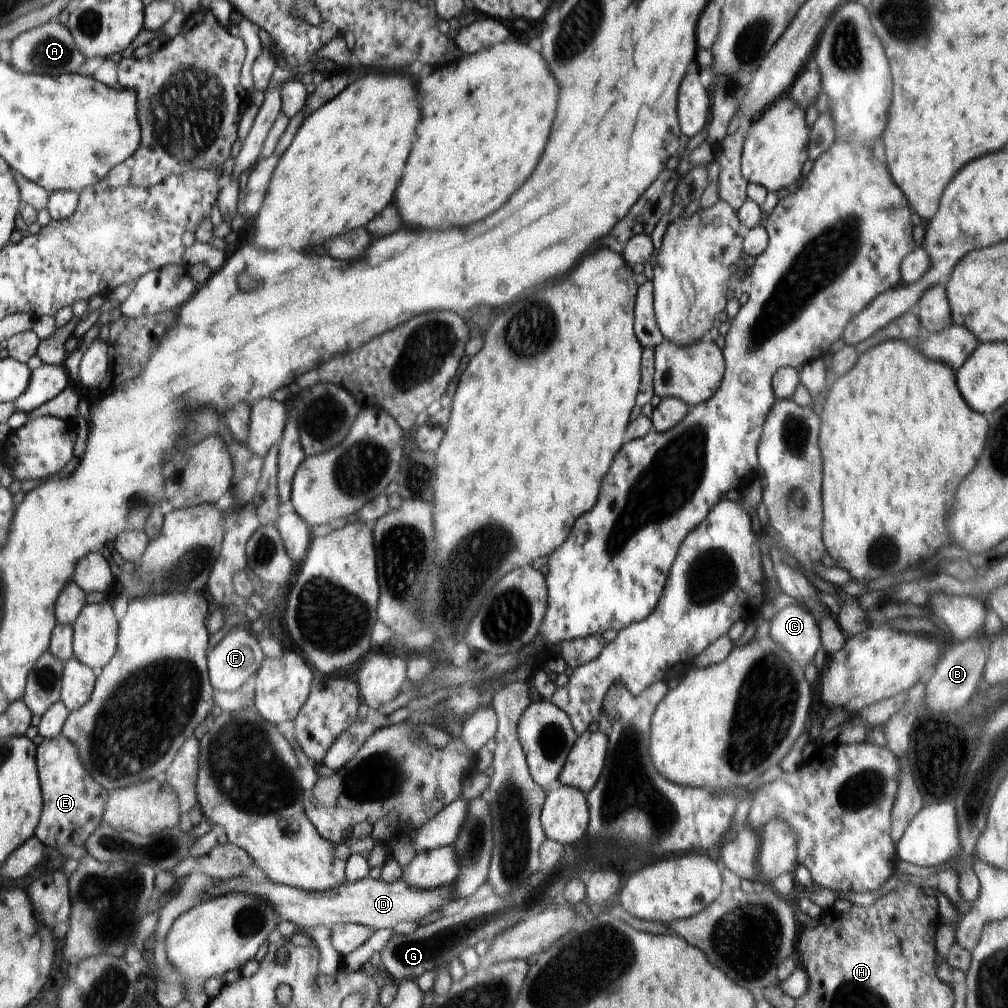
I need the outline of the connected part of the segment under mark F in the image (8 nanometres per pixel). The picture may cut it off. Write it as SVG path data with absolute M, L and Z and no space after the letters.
M245 625L232 628L224 638L208 654L208 668L212 688L236 693L250 680L253 680L256 670L265 659L264 653L256 646L259 638Z

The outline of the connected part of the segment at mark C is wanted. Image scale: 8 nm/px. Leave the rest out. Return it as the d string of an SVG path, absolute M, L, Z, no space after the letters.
M783 601L778 613L769 622L770 636L784 646L784 650L798 660L802 666L808 665L821 645L818 620L804 605Z

